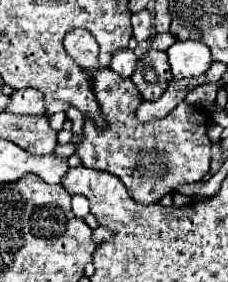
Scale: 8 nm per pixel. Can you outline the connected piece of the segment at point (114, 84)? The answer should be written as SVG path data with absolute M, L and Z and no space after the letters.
M76 28L66 34L64 48L90 72L100 112L108 122L104 130L98 130L90 120L86 120L84 136L76 150L86 168L118 176L126 190L130 190L132 198L140 204L156 204L162 196L174 192L178 184L202 180L202 176L210 170L212 158L212 144L206 136L206 126L210 120L202 108L180 102L166 118L140 124L134 112L142 102L142 96L132 80L116 76L110 68L98 68L98 44L94 42L94 36L88 30Z

